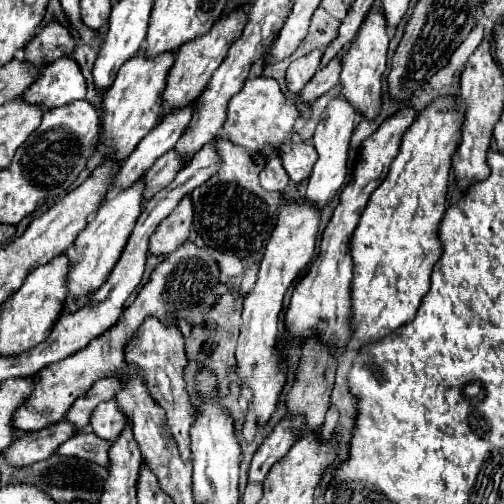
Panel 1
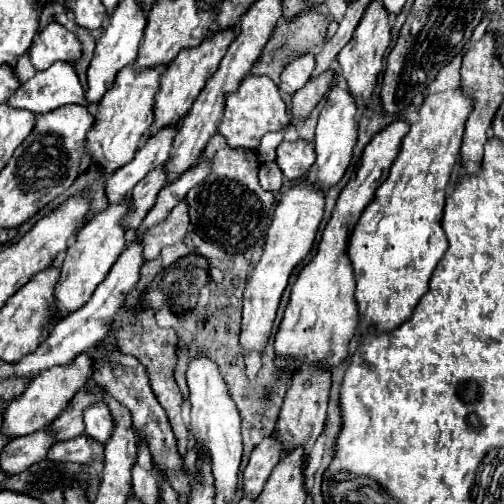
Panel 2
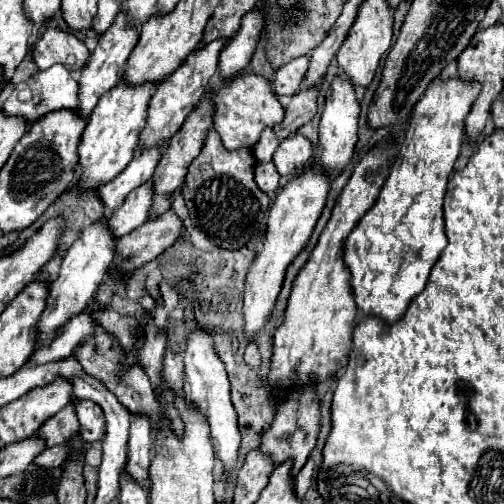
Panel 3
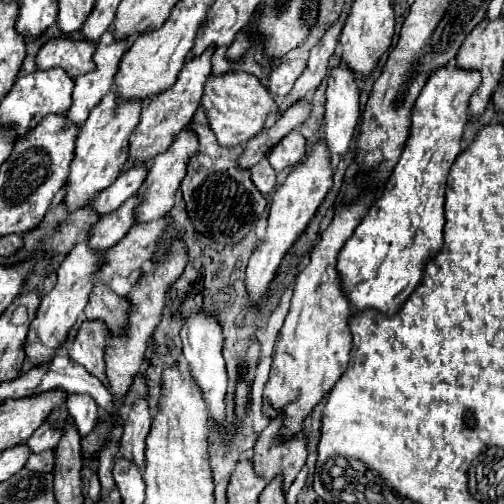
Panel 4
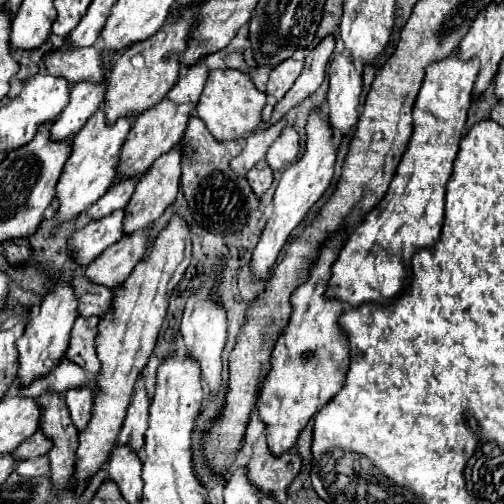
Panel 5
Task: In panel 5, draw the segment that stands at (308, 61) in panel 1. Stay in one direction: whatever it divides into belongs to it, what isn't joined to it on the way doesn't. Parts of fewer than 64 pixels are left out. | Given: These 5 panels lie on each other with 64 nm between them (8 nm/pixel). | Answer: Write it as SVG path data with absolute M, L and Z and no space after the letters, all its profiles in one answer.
M292 58L280 62L270 74L270 80L268 80L268 86L266 86L266 94L276 96L278 100L284 98L284 94L292 88L294 80L300 76L302 66L304 66L304 62L298 62L298 60L292 60Z

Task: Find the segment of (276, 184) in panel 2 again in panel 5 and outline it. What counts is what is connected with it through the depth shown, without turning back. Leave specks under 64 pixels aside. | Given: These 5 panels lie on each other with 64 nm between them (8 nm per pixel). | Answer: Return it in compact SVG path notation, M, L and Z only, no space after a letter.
M260 160L260 162L246 174L246 178L248 178L252 190L254 190L258 196L262 196L262 194L272 186L272 182L274 182L274 172L272 172L272 168L268 166L266 160Z

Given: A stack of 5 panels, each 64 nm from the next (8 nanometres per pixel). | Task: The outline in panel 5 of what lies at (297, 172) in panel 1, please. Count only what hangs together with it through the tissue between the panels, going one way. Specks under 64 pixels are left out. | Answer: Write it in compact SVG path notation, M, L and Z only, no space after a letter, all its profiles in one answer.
M288 126L282 130L280 138L268 148L266 162L270 164L272 170L280 170L294 164L298 160L298 154L300 154L300 136L292 126Z

